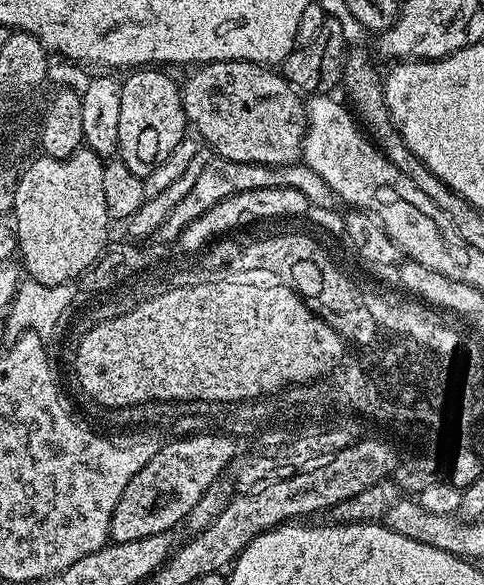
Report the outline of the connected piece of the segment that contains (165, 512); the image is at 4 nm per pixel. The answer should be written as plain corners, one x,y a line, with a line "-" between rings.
206,432
164,443
131,478
131,484
123,488
119,504
115,504
113,515
107,519
108,537
115,542
143,540
143,536
167,534
174,529
172,526
180,527
191,508
199,504
199,496
224,475
222,473
235,454
231,439
223,432

